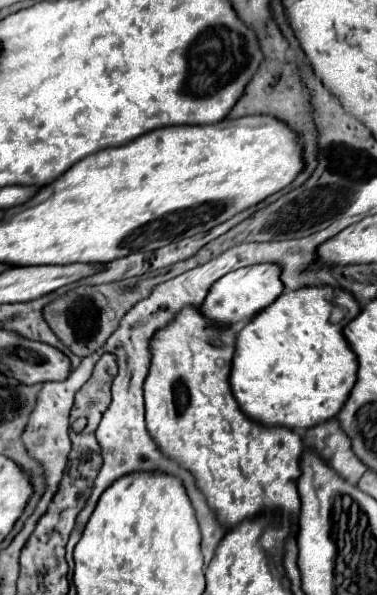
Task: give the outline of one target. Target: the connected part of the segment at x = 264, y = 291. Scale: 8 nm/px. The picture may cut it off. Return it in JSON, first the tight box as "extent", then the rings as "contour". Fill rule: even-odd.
{"extent":[201,264,283,328],"contour":[[[255,264],[249,268],[239,268],[225,274],[211,286],[205,302],[201,304],[201,314],[211,320],[213,328],[233,328],[241,320],[251,320],[253,316],[257,316],[261,310],[273,304],[281,292],[283,284],[279,280],[279,266]]]}

